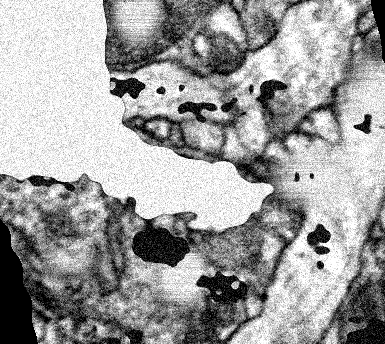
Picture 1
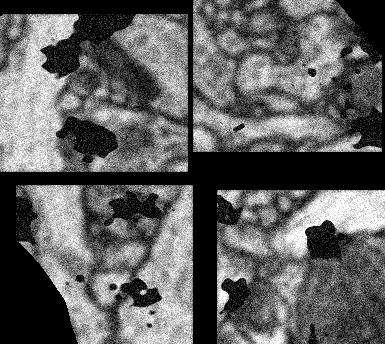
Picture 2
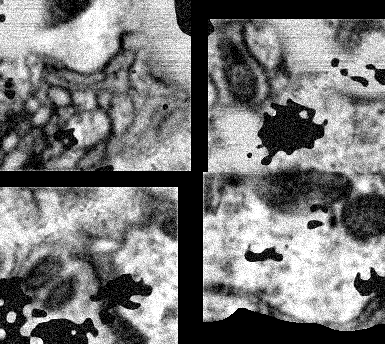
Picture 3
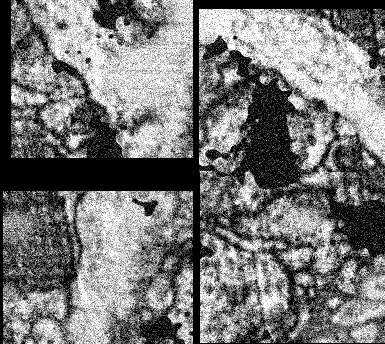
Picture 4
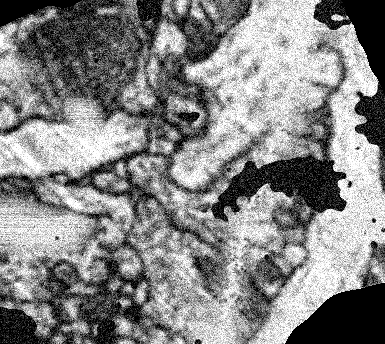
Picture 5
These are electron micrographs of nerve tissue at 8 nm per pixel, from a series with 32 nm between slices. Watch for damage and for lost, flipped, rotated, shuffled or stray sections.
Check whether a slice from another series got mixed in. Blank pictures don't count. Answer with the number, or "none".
3

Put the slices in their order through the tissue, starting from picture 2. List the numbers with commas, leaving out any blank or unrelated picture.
2, 5, 1, 4

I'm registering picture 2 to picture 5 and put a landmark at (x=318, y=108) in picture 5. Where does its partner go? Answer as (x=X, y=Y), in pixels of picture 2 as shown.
(x=104, y=247)

